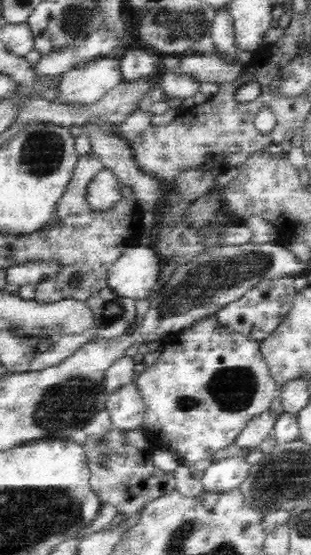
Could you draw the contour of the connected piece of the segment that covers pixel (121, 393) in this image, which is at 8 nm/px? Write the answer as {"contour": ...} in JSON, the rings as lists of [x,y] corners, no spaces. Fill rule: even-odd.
{"contour":[[[134,383],[111,391],[106,401],[107,413],[117,430],[142,427],[146,405]]]}

